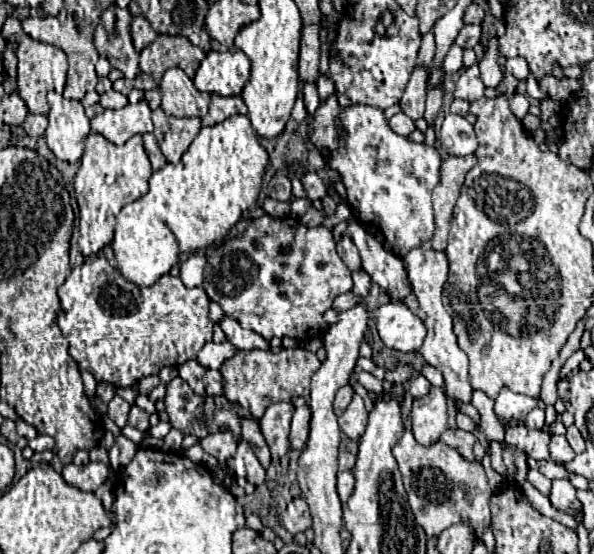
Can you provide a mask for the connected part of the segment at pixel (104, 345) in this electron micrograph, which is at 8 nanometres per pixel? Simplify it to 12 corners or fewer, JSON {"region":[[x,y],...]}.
{"region":[[106,256],[58,288],[68,352],[134,386],[212,340],[206,292]]}

